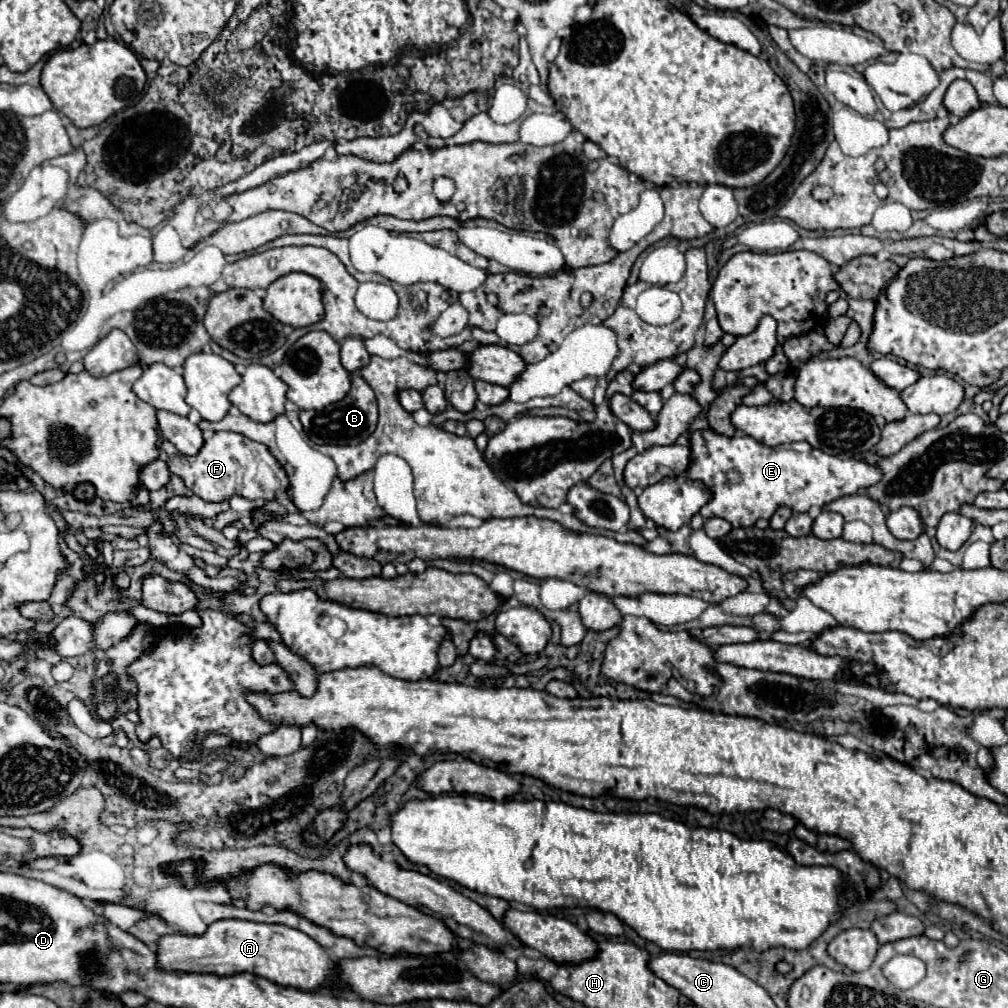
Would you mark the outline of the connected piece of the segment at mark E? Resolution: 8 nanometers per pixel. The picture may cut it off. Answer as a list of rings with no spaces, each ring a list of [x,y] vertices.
[[[693,430],[689,436],[689,448],[691,456],[695,456],[695,464],[687,468],[687,478],[701,480],[713,494],[699,514],[703,518],[725,518],[733,528],[753,526],[759,518],[769,520],[781,506],[787,506],[793,512],[807,512],[811,506],[823,508],[841,496],[877,484],[883,476],[879,468],[865,460],[829,456],[807,442],[769,448],[743,434],[725,438],[711,430]]]

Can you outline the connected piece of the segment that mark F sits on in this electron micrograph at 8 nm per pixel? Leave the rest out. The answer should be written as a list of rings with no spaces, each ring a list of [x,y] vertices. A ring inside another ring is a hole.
[[[215,432],[205,440],[197,456],[177,454],[169,462],[171,474],[183,478],[185,486],[207,502],[221,502],[235,494],[249,500],[273,500],[277,490],[287,490],[287,474],[265,446],[235,432]]]

